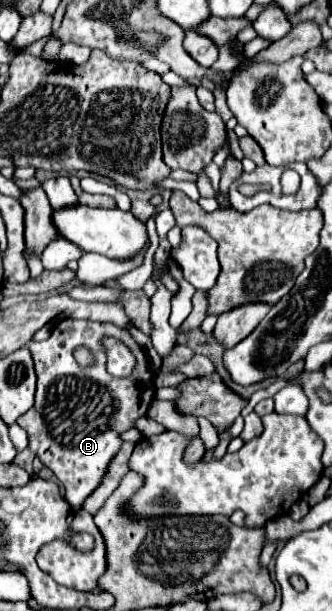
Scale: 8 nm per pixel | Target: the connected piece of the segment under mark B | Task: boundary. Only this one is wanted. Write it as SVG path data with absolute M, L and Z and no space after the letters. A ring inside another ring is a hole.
M62 320L52 336L44 342L30 342L30 354L34 358L34 370L38 376L36 402L18 418L18 424L28 432L30 450L48 466L62 482L66 500L74 510L80 510L82 502L100 484L108 470L110 460L116 456L122 440L120 432L132 428L134 420L146 416L150 402L154 400L154 374L148 364L148 356L126 330L114 324L88 322L88 320ZM102 338L118 338L130 346L136 358L134 374L130 378L114 378L106 370L106 352ZM76 346L94 348L96 364L86 370L74 360Z

